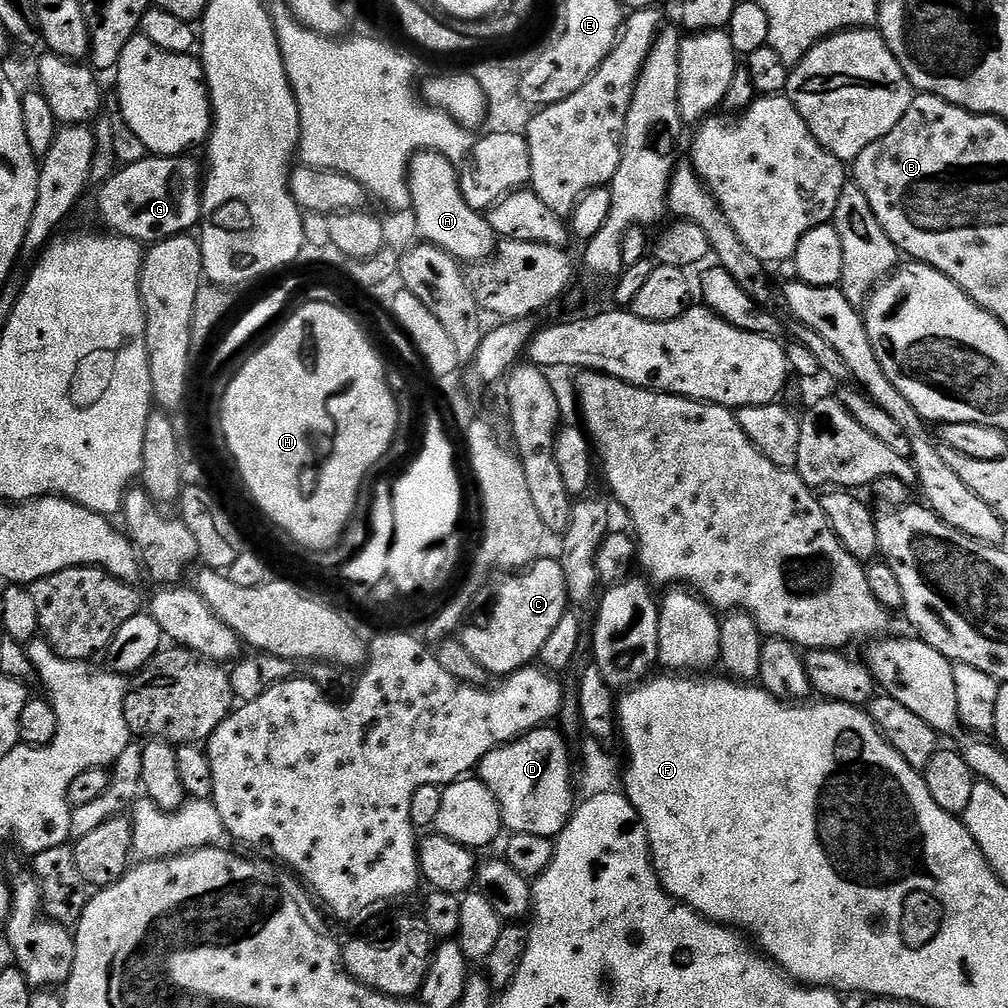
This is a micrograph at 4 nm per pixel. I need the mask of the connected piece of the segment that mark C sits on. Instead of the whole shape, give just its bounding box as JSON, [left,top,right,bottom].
[458,558,570,678]

